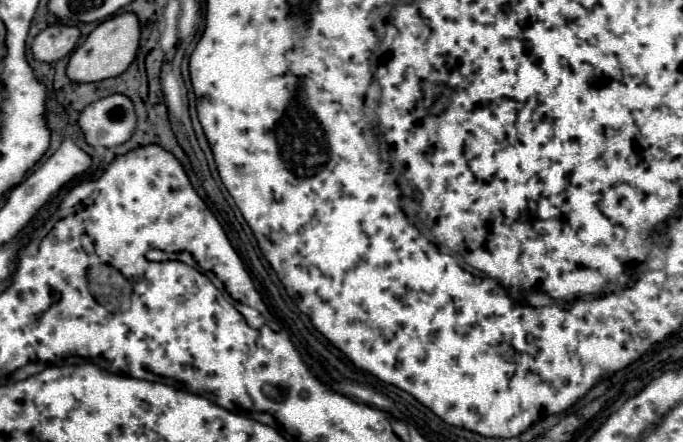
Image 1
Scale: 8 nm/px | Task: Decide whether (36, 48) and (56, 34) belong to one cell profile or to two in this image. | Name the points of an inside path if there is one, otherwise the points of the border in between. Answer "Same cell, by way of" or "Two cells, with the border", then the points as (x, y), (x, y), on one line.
Same cell, by way of (45, 34)

